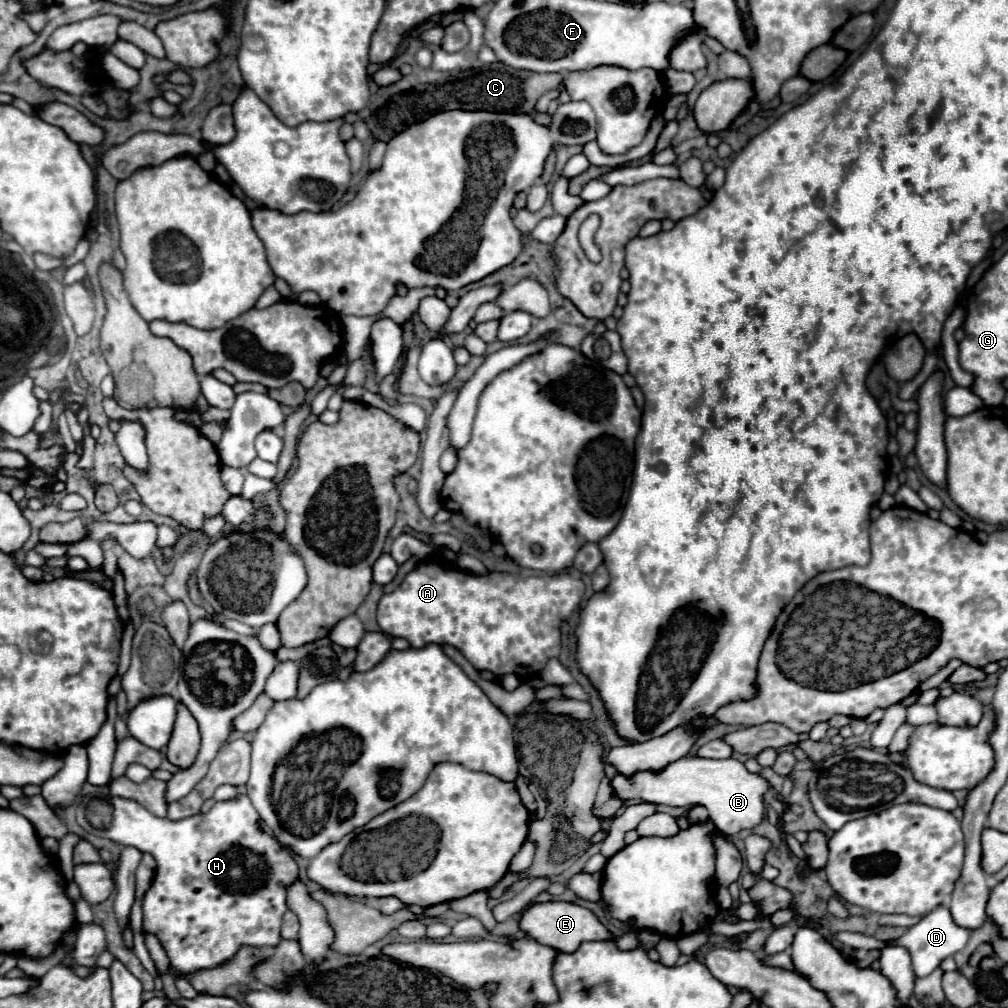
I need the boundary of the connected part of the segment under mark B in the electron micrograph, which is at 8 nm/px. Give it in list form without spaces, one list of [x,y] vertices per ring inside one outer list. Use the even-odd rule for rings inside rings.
[[[680,758],[672,764],[668,764],[660,774],[652,772],[638,772],[634,778],[626,778],[622,774],[616,774],[612,780],[612,786],[616,790],[616,796],[626,798],[642,798],[652,804],[666,804],[666,806],[706,806],[710,820],[714,826],[726,834],[738,834],[740,830],[752,830],[756,828],[764,816],[764,794],[770,788],[770,782],[760,776],[746,770],[746,766],[736,758],[726,760],[708,760],[708,758]]]

